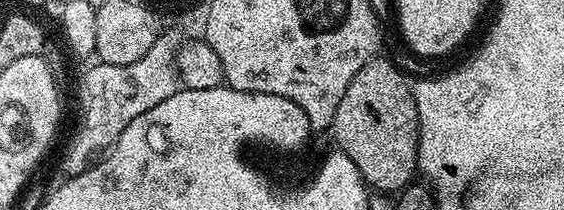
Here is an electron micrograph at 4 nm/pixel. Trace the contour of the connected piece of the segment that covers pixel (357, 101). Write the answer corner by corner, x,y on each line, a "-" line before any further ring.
382,59
370,60
352,78
348,90
344,90
344,98
340,98
332,133
341,155
356,162
356,170
360,170
362,179
375,193
398,194
410,187
418,172
418,107
411,81
406,81
405,74
392,61

